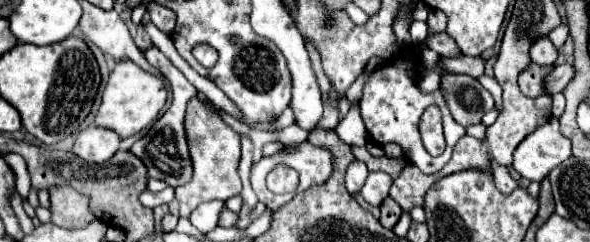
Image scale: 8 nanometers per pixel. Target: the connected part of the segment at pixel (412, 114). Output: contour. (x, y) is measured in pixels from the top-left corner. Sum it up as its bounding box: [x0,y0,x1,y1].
[361,54,465,174]

